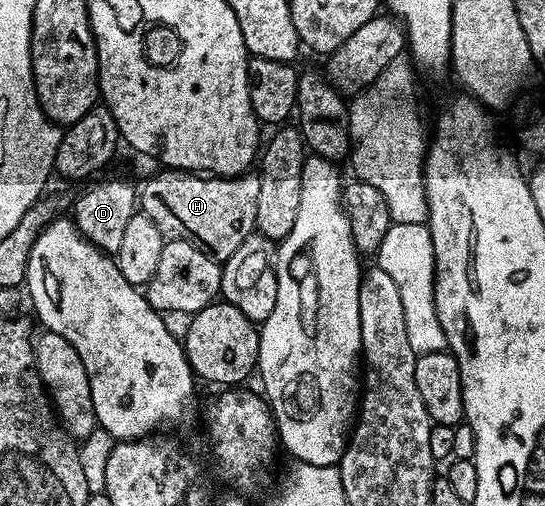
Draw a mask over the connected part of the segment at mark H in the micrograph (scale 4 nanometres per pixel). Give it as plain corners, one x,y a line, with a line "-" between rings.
160,170
138,188
138,208
158,230
162,230
165,241
185,240
213,256
218,261
225,261
242,246
246,237
256,232
258,218
258,186
260,177
255,171
249,170
238,176
214,176
211,174
193,174
183,170

